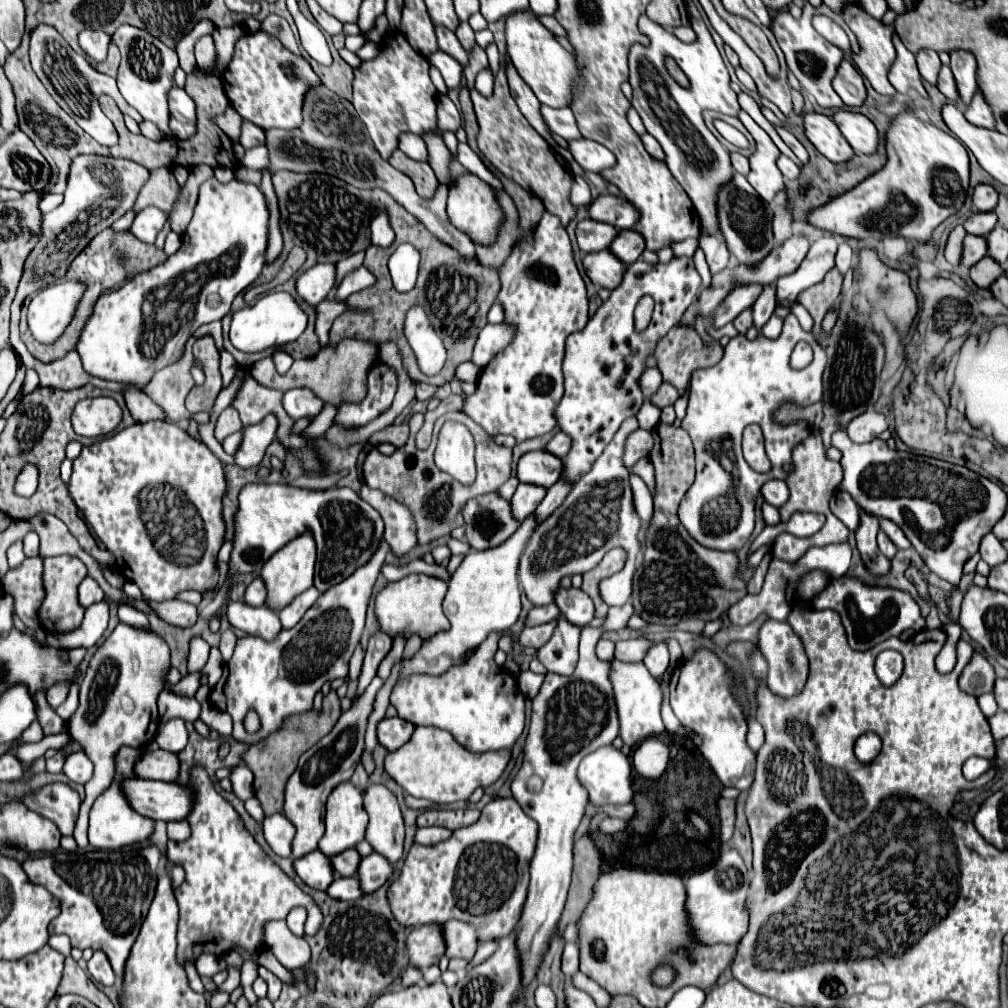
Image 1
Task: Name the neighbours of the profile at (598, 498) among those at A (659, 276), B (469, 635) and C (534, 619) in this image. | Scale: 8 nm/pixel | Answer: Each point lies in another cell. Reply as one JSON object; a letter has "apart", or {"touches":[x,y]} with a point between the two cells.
{"A":{"touches":[603,449]},"B":{"touches":[518,561]},"C":{"touches":[543,605]}}

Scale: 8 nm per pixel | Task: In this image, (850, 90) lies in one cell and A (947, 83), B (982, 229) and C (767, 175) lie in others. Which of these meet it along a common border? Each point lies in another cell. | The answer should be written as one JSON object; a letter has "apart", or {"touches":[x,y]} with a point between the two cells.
{"A":"apart","B":"apart","C":"apart"}

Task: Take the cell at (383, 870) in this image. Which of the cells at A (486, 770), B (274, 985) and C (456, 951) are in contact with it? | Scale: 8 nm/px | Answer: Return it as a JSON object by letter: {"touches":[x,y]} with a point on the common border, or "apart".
{"A":"apart","B":"apart","C":"apart"}

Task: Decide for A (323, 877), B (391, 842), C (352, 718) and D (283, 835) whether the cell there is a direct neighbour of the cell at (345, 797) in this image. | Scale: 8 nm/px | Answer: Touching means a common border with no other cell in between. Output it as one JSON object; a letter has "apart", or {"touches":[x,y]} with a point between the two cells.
{"A":{"touches":[323,852]},"B":{"touches":[366,812]},"C":{"touches":[325,810]},"D":"apart"}

